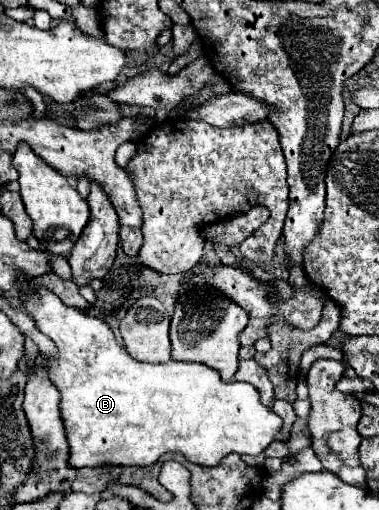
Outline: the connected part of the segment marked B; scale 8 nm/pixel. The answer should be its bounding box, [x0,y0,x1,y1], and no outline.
[23,280,283,468]

